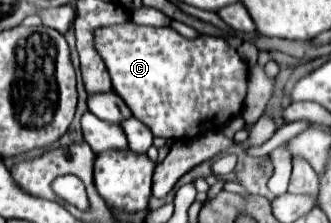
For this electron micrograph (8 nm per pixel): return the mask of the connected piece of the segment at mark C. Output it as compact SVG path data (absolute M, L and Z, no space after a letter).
M127 21L123 25L113 25L113 27L103 27L95 31L95 49L99 51L99 55L103 57L107 71L111 75L111 83L113 83L113 91L127 103L127 107L131 109L133 117L137 117L141 123L145 123L151 133L155 137L163 137L163 139L185 139L185 137L197 137L199 133L205 133L207 129L221 129L225 127L225 123L229 119L233 119L233 115L237 115L243 109L243 101L247 95L247 63L241 59L239 63L239 55L233 47L229 47L221 37L209 37L209 35L201 35L197 39L185 39L181 37L175 29L171 27L139 27L133 21Z

